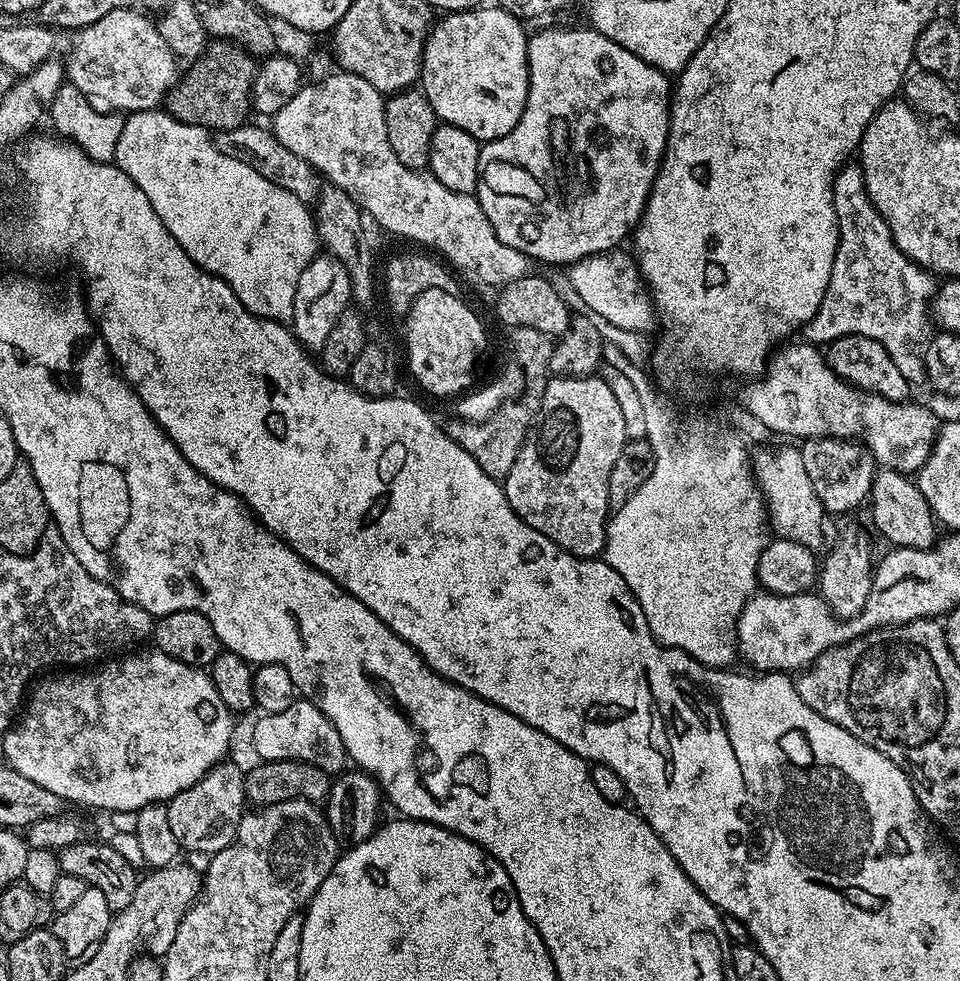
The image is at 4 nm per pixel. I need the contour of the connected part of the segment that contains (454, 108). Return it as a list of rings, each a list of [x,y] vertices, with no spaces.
[[[481,6],[472,9],[472,11],[449,12],[439,18],[441,20],[433,26],[432,33],[427,33],[424,42],[424,57],[420,60],[419,79],[425,98],[430,102],[430,106],[434,106],[434,114],[437,121],[458,126],[462,130],[466,130],[466,134],[470,134],[481,142],[492,140],[495,136],[500,136],[500,138],[508,137],[519,126],[524,107],[526,106],[526,98],[528,97],[528,42],[530,36],[527,31],[524,33],[524,28],[520,25],[523,24],[521,17],[515,16],[508,9],[499,6],[493,6],[493,8]]]

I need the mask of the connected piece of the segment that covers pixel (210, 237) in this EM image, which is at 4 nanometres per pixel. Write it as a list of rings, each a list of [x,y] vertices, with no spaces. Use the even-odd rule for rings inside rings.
[[[164,110],[133,112],[124,120],[124,128],[117,142],[114,163],[136,183],[138,190],[142,190],[142,194],[146,194],[146,198],[150,198],[150,206],[154,206],[154,214],[158,214],[158,218],[164,223],[166,230],[170,230],[170,234],[182,246],[185,254],[211,276],[222,278],[222,282],[226,282],[226,286],[230,286],[230,290],[234,290],[234,294],[242,302],[242,306],[246,306],[248,312],[252,312],[261,320],[273,320],[283,325],[287,325],[291,321],[294,314],[294,294],[298,286],[298,278],[318,252],[316,222],[309,205],[298,202],[298,198],[294,198],[294,194],[290,194],[290,190],[282,190],[282,186],[274,186],[274,182],[270,182],[270,178],[262,178],[262,174],[258,174],[258,170],[254,170],[254,166],[246,166],[246,162],[238,162],[238,158],[230,158],[230,154],[222,154],[222,150],[216,148],[215,141],[210,137],[209,129],[199,128],[186,122],[178,122]]]

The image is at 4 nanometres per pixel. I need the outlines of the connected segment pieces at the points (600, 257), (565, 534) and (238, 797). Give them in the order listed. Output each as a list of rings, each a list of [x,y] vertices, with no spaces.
[[[613,250],[611,252],[599,252],[597,256],[585,256],[582,260],[577,260],[575,264],[567,269],[566,277],[572,284],[574,290],[581,295],[584,308],[591,315],[600,315],[606,318],[607,322],[620,328],[622,331],[634,331],[638,333],[651,333],[652,327],[657,327],[658,317],[652,302],[652,297],[646,291],[644,277],[640,274],[640,269],[636,267],[636,261],[631,255],[628,256],[624,250]]]
[[[599,375],[590,376],[552,376],[548,384],[544,386],[544,397],[540,400],[538,419],[534,427],[529,431],[527,440],[520,448],[518,458],[514,458],[514,466],[510,466],[510,474],[504,477],[502,487],[510,506],[528,523],[531,528],[546,534],[559,548],[565,548],[570,554],[581,558],[596,558],[603,553],[605,544],[605,529],[610,519],[610,505],[608,502],[608,483],[610,482],[610,470],[614,470],[614,462],[618,462],[618,454],[622,454],[624,445],[630,439],[628,424],[624,421],[624,408],[616,397],[616,392],[604,380],[599,380]]]
[[[221,762],[203,776],[194,786],[182,790],[172,800],[167,801],[171,833],[177,838],[181,849],[188,852],[221,852],[234,839],[237,818],[245,815],[244,794],[245,773],[236,764]]]

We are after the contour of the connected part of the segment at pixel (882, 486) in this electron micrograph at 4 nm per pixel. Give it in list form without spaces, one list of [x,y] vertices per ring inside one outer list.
[[[885,468],[878,471],[880,472],[873,480],[871,477],[868,486],[868,507],[870,506],[872,522],[877,530],[895,547],[914,549],[933,547],[938,540],[938,535],[936,536],[938,526],[919,485],[905,473]]]

